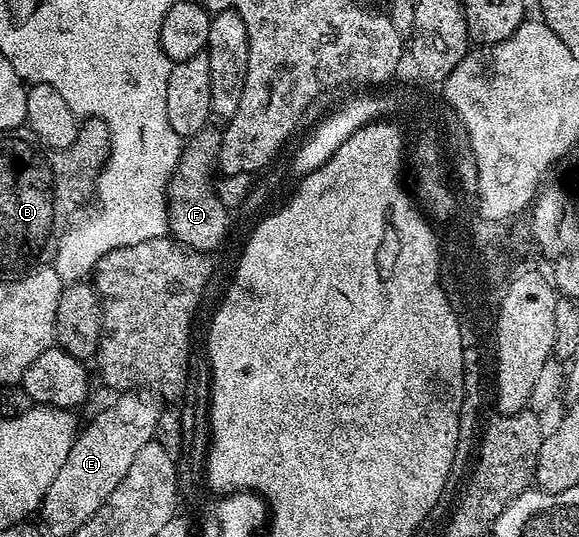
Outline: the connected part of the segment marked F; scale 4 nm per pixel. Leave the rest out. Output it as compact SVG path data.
M204 129L186 140L183 156L167 185L167 229L170 238L198 251L215 253L227 235L229 209L219 199L216 184L211 183L211 170L217 167L219 141L218 130Z

